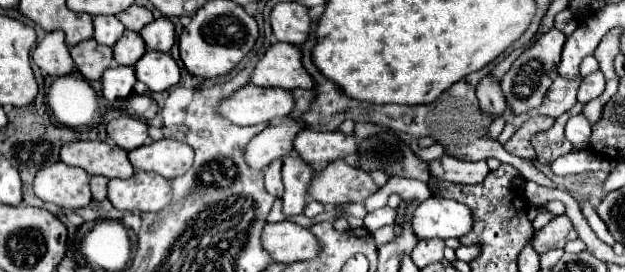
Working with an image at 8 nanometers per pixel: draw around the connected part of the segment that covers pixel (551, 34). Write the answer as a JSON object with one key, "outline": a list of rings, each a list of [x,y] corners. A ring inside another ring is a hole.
{"outline":[[[550,29],[546,35],[542,35],[542,39],[528,51],[524,51],[510,67],[510,71],[504,75],[504,79],[500,81],[500,87],[504,91],[506,103],[510,105],[514,115],[522,115],[528,113],[534,107],[540,107],[546,91],[550,89],[554,77],[558,75],[558,63],[562,57],[562,47],[566,43],[566,35],[560,29]]]}

